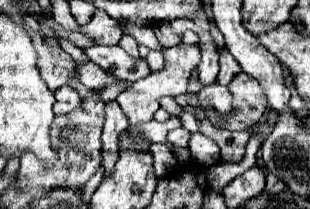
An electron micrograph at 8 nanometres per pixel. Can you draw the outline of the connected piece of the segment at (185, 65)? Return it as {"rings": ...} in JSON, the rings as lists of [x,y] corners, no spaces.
{"rings":[[[179,43],[175,47],[165,49],[163,51],[163,57],[165,57],[165,67],[161,71],[155,71],[155,73],[147,75],[145,79],[135,81],[129,89],[125,89],[123,93],[119,93],[119,97],[117,97],[117,103],[119,103],[121,111],[129,119],[127,135],[137,135],[137,129],[135,127],[139,123],[145,123],[145,121],[151,121],[153,119],[153,113],[159,109],[159,103],[157,103],[159,97],[165,97],[165,95],[177,97],[177,95],[185,95],[187,93],[187,85],[189,85],[189,79],[191,79],[191,71],[199,65],[201,51],[199,51],[197,45]]]}

